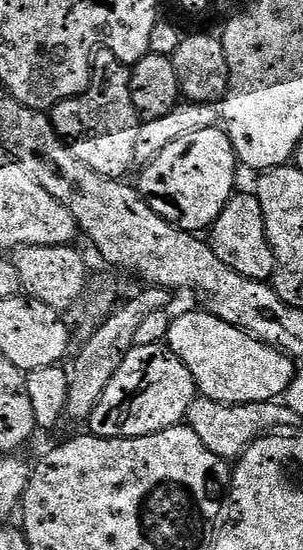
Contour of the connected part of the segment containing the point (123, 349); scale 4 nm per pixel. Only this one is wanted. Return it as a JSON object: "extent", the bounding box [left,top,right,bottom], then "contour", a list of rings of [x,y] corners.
{"extent":[65,286,170,421],"contour":[[[156,286],[142,287],[138,296],[133,296],[125,305],[114,307],[107,316],[100,321],[101,325],[85,340],[85,345],[77,352],[77,361],[71,367],[69,378],[69,393],[67,394],[67,406],[65,416],[68,419],[88,421],[89,415],[95,410],[99,398],[103,398],[103,390],[115,378],[119,366],[123,366],[123,358],[135,347],[135,330],[143,318],[155,314],[159,310],[168,309],[170,289]]]}

